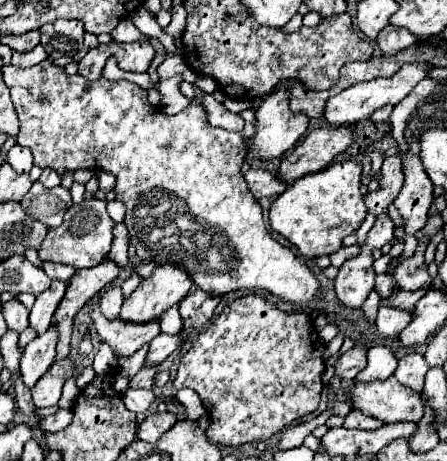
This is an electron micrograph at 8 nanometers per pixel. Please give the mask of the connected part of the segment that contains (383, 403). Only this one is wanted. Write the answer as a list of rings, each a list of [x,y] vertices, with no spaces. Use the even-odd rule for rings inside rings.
[[[394,376],[388,380],[356,382],[350,390],[350,402],[354,408],[380,418],[382,422],[418,422],[424,416],[424,404],[420,394],[404,388]]]

